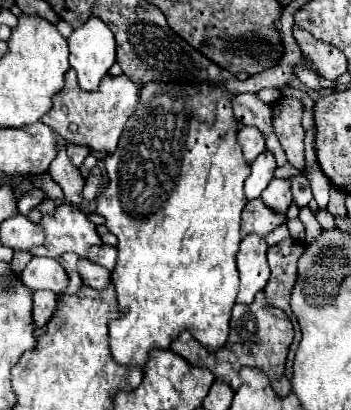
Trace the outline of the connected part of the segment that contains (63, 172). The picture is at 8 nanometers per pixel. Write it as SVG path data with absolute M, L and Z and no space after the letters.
M58 146L58 154L54 158L54 162L48 168L48 174L52 176L52 180L62 188L64 198L76 206L84 204L82 198L82 188L84 188L84 178L80 176L78 168L70 162L70 158L66 156L66 146Z

